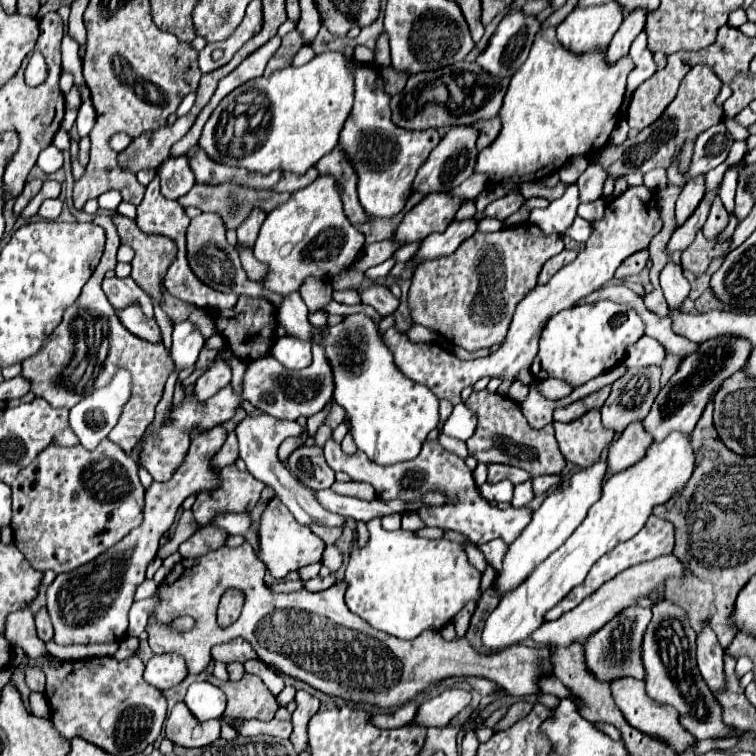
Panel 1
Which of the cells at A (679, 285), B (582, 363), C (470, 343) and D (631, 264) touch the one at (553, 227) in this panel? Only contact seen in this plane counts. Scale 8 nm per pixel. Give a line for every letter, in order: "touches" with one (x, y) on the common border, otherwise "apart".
A: apart
B: apart
C: touches (543, 231)
D: apart

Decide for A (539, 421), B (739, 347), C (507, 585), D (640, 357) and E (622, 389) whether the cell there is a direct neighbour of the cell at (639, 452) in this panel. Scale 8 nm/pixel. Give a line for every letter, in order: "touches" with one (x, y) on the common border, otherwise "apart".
A: apart
B: touches (647, 432)
C: touches (605, 471)
D: apart
E: touches (628, 425)

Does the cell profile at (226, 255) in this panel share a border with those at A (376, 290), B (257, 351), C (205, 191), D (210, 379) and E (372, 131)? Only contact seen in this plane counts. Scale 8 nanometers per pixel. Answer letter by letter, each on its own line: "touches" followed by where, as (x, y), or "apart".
A: apart
B: touches (253, 295)
C: touches (219, 215)
D: apart
E: apart

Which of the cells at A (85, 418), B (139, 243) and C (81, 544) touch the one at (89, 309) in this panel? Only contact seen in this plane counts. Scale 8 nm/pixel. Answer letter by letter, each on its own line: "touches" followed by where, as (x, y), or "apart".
A: touches (107, 385)
B: touches (116, 230)
C: touches (119, 446)

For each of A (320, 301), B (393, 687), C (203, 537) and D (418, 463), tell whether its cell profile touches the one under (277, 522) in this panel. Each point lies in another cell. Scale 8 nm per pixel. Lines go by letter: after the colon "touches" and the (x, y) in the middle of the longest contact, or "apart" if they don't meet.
A: apart
B: touches (261, 560)
C: apart
D: apart

